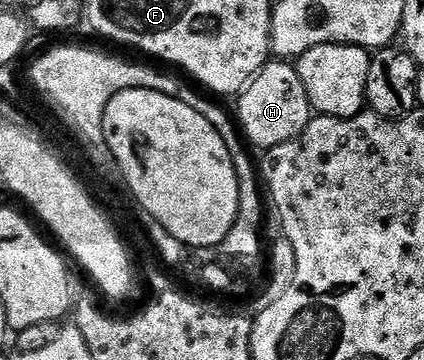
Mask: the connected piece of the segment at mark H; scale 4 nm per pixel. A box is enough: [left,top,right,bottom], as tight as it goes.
[237,59,312,151]

